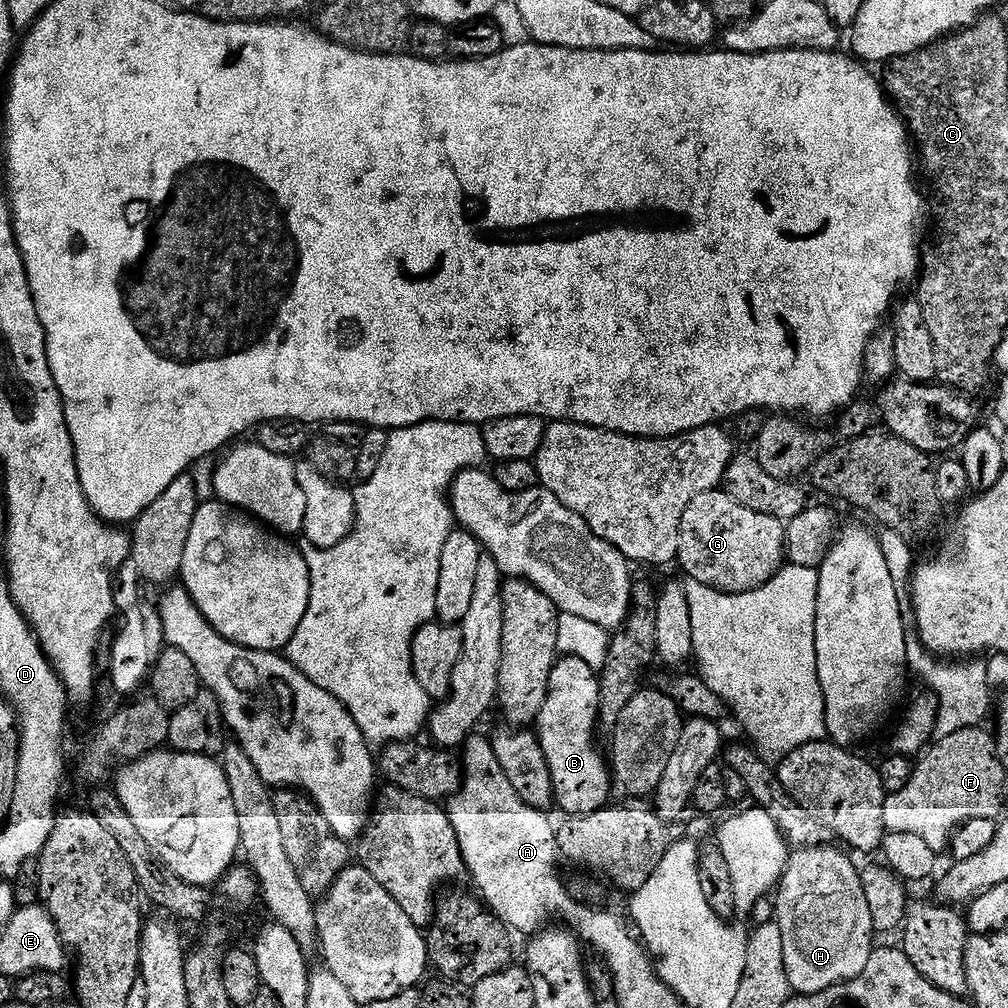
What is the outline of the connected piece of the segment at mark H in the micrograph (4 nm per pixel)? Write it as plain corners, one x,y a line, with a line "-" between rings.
797,847
788,857
788,865
775,893
774,921
782,930
786,978
791,991
796,994
818,994
830,986
858,978
858,974
866,970
866,962
870,962
870,954
874,950
870,905
866,903
866,890
862,890
860,868
847,856
847,851
832,847

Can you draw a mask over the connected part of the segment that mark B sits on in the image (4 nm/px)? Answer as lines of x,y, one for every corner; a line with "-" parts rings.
563,657
551,670
548,694
534,721
534,730
551,774
555,801
568,816
593,813
611,799
610,788
614,786
611,769
594,742
600,692
597,671
580,659

